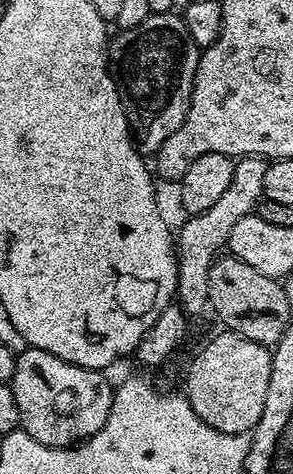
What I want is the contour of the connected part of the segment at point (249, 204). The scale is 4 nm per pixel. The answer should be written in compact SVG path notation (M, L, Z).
M240 157L234 162L234 177L230 177L230 185L226 193L206 209L206 213L188 215L185 223L175 236L176 245L176 299L179 306L189 316L195 317L209 310L208 290L210 289L210 269L216 258L227 248L230 229L242 221L242 217L253 214L256 206L264 198L264 182L268 163L259 157Z

